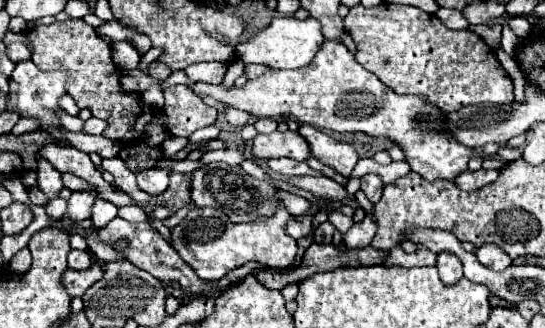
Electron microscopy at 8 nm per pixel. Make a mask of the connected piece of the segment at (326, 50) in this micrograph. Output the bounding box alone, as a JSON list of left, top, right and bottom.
[189,41,523,181]

